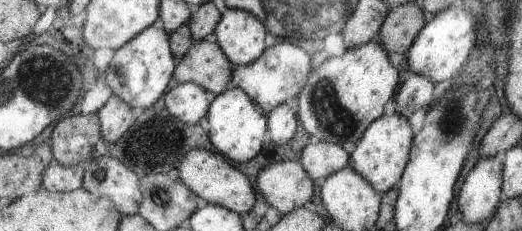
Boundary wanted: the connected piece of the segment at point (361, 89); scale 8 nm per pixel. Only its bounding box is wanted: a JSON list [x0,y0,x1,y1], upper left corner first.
[296,39,400,149]

